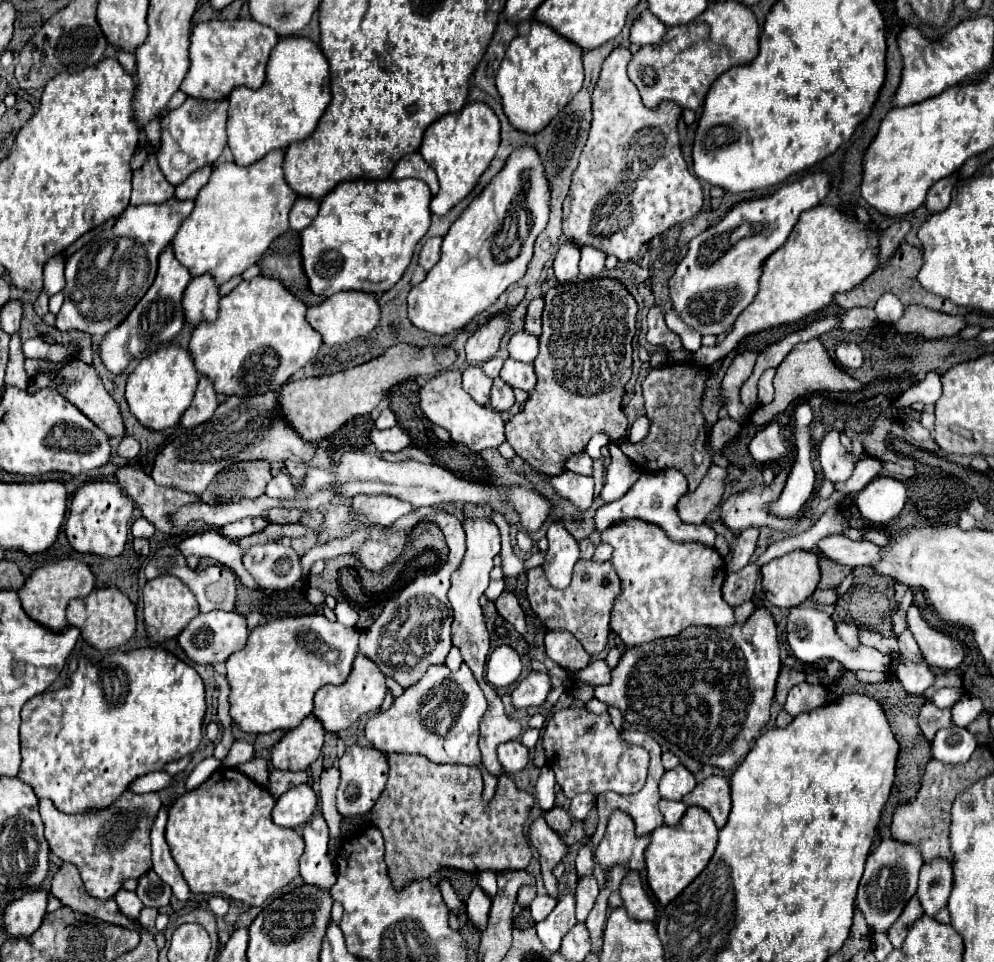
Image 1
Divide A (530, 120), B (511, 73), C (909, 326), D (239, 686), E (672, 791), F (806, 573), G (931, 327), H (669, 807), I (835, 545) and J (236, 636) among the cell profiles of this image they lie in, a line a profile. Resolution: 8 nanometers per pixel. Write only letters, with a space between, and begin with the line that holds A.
A B
C G
D
E
F
H
I
J

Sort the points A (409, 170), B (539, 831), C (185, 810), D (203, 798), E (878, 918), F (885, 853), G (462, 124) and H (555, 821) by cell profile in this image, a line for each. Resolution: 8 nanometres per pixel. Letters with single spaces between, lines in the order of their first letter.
A
B
C D
E F
G
H

